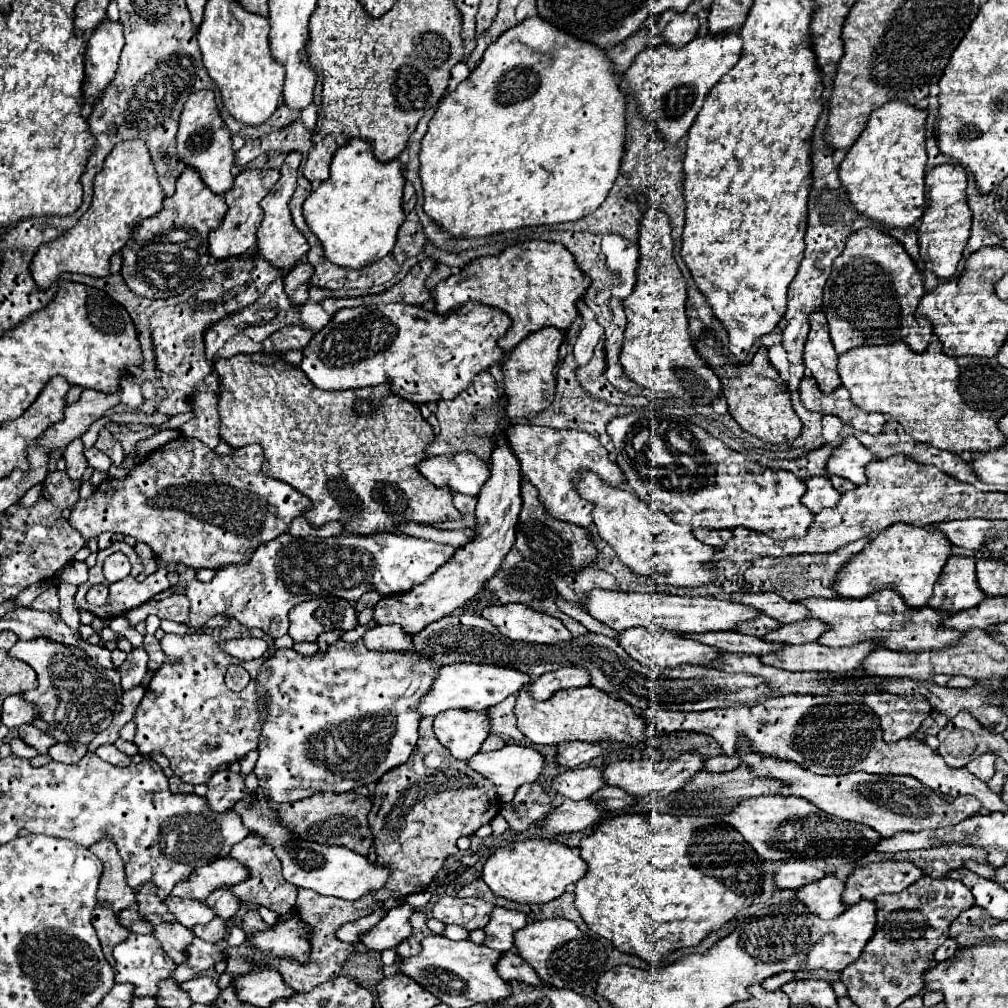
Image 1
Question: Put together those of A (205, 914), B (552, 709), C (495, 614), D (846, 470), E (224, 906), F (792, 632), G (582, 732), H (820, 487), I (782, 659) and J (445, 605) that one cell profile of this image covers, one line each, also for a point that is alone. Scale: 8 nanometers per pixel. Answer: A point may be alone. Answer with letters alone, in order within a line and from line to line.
A
B G
C
D
E
F
H
I
J

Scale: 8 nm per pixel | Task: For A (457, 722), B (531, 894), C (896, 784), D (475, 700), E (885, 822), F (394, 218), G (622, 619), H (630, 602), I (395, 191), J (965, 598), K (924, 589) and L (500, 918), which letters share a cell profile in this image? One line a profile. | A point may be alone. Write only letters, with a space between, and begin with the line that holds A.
A
B
C E
D
F I
G H
J
K
L

